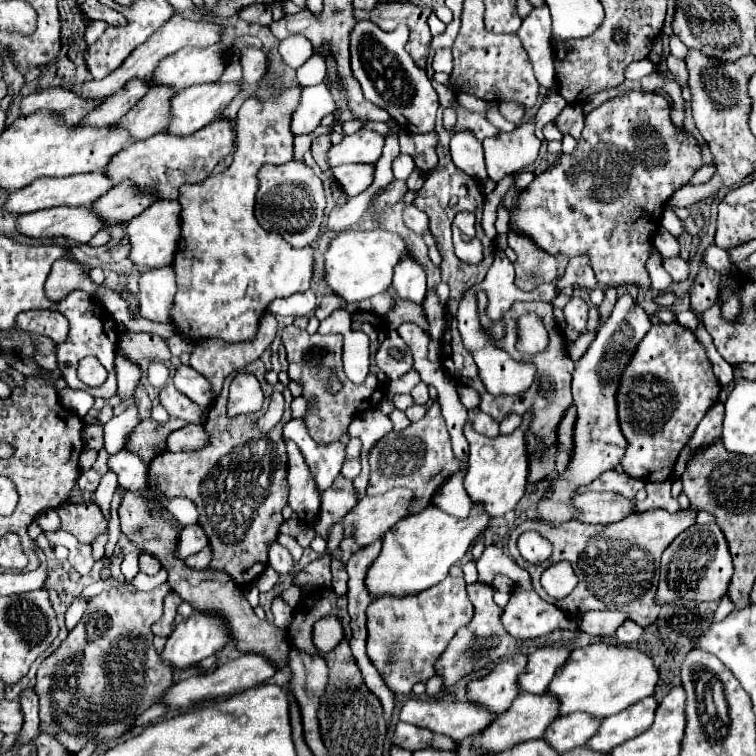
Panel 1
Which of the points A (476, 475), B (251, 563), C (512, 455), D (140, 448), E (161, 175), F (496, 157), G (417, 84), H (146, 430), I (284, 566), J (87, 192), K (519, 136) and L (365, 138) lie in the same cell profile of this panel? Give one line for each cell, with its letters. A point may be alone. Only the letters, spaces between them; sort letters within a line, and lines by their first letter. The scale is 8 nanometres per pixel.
A C
B
D H
E
F K
G
I
J
L

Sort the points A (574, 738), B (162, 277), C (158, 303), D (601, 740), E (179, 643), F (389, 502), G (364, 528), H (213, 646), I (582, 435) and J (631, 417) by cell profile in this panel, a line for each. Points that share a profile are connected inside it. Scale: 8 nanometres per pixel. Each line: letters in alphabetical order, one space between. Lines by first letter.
A
B C
D
E H
F G
I
J

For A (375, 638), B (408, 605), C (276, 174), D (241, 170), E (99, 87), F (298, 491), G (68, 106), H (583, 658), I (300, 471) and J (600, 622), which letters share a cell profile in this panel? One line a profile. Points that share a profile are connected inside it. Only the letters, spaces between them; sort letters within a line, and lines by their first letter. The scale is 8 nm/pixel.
A B
C
D
E
F I
G
H
J

